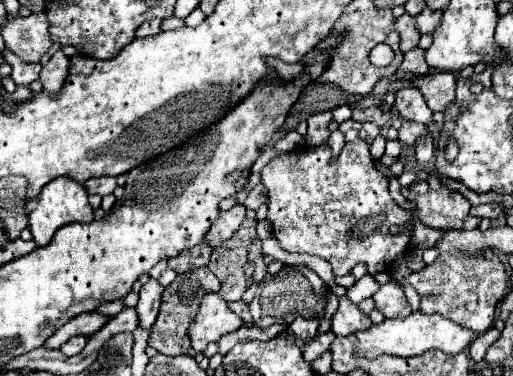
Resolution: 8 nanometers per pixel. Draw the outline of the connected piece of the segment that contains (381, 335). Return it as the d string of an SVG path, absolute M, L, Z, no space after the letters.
M417 311L405 319L385 319L379 325L371 325L367 331L357 331L355 337L357 337L357 343L355 343L353 355L365 357L365 359L375 359L379 355L415 357L429 349L441 349L443 353L455 355L471 343L473 331L465 331L465 327L457 327L453 321L441 315L423 315Z

